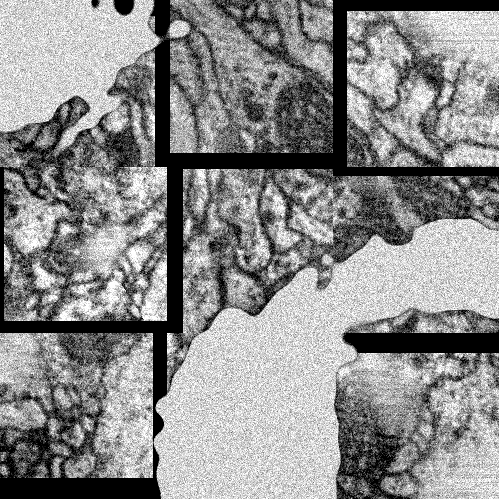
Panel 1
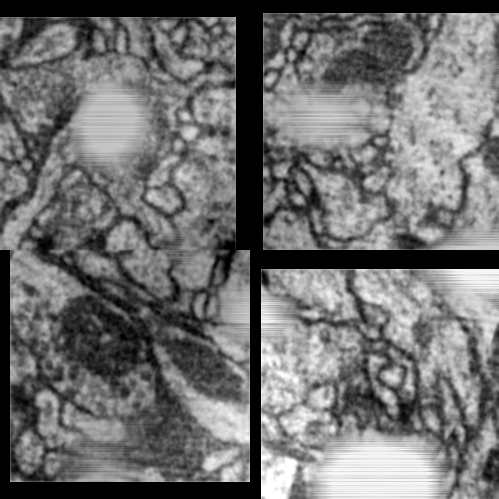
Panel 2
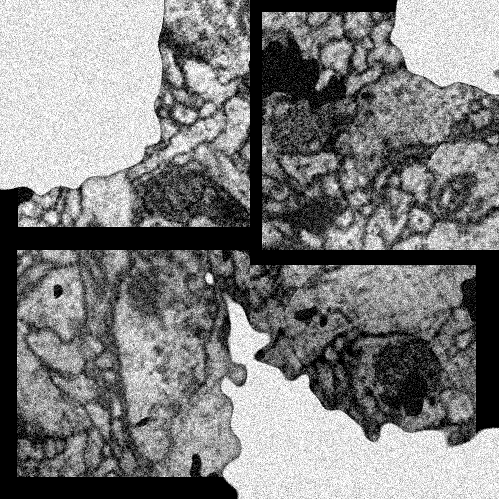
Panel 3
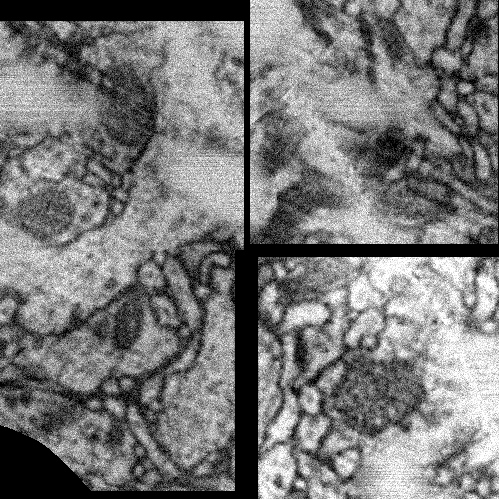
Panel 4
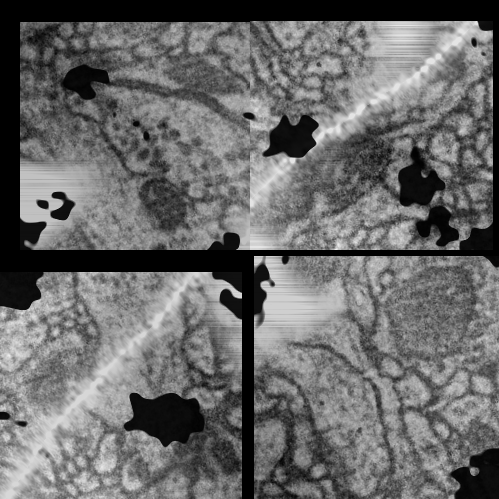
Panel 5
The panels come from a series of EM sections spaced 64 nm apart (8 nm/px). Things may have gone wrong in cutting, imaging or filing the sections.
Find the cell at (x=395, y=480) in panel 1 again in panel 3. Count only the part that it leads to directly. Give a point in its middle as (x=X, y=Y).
(x=335, y=53)

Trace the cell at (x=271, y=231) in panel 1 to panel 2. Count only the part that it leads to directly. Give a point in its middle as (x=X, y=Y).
(x=48, y=405)

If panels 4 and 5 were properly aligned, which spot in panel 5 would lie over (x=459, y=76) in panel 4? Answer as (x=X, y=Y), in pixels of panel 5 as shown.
(x=283, y=64)

